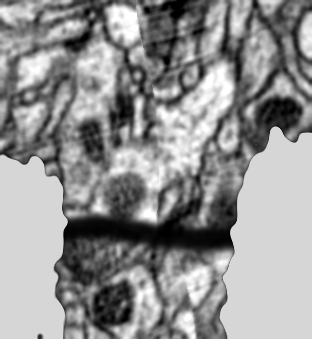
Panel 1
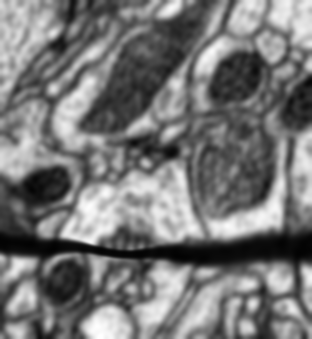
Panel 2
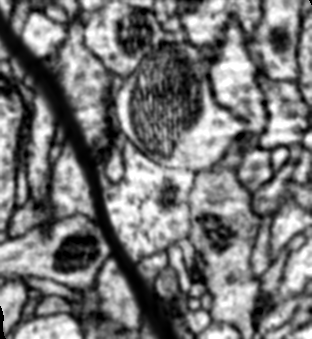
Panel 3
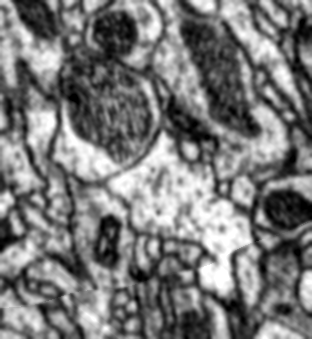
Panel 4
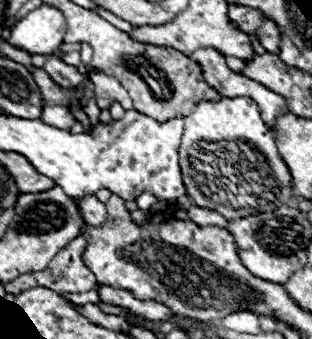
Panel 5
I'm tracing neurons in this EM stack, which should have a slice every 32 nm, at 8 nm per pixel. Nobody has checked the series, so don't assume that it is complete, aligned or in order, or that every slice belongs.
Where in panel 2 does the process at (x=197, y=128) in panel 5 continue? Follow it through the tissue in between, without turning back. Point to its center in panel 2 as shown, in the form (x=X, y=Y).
(x=246, y=157)

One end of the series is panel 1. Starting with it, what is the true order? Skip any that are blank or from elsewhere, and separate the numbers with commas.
1, 3, 4, 5, 2

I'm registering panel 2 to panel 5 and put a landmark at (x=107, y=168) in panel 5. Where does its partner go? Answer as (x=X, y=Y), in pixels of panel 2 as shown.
(x=123, y=198)

